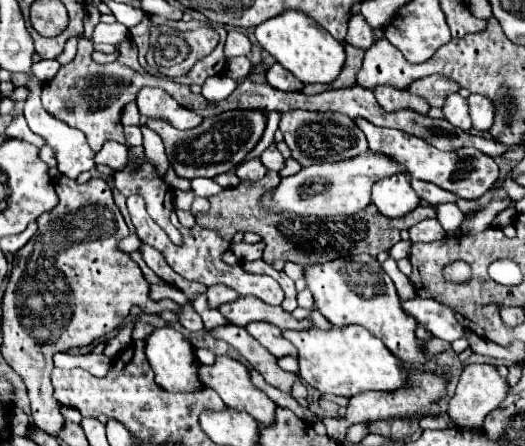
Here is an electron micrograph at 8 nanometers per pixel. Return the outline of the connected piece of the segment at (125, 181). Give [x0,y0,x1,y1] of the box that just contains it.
[115,163,181,245]

